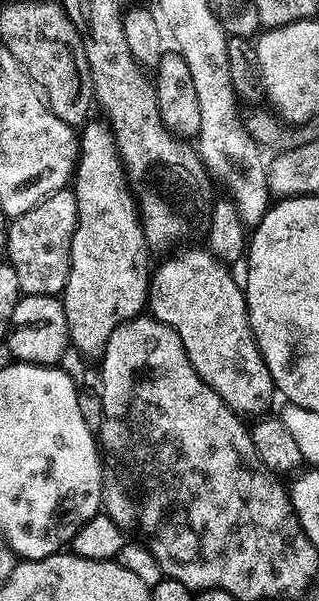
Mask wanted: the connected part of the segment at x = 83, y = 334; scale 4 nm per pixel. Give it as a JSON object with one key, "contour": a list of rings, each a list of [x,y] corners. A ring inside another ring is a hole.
{"contour":[[[91,119],[82,126],[78,134],[79,159],[73,174],[73,188],[77,199],[77,223],[71,244],[73,256],[69,267],[69,279],[61,294],[65,319],[71,336],[70,348],[77,350],[83,358],[102,358],[109,343],[109,335],[117,331],[119,325],[131,321],[144,312],[149,301],[149,250],[143,229],[139,226],[131,192],[126,186],[123,165],[115,152],[114,137],[102,120]]]}

